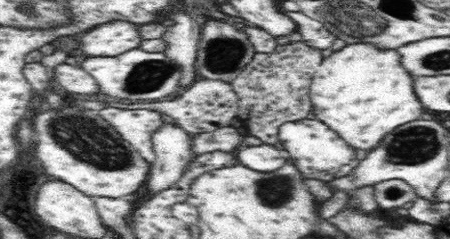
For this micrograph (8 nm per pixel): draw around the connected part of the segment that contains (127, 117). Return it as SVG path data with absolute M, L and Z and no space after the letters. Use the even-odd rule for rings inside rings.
M105 108L101 116L141 155L149 165L154 161L150 134L166 119L160 112L151 110L122 110Z

